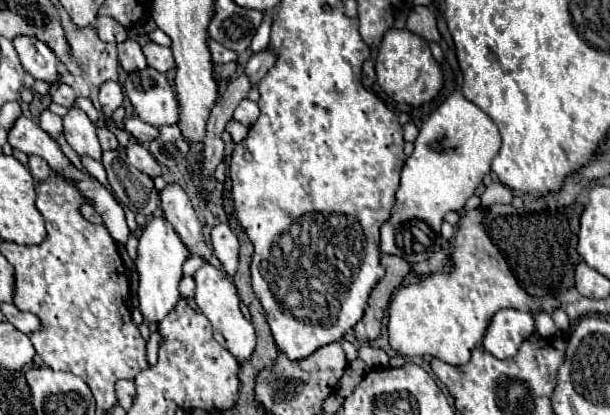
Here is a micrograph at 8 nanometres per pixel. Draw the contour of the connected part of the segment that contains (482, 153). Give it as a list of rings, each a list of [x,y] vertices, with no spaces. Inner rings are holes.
[[[452,92],[432,114],[430,118],[424,122],[424,126],[420,128],[418,138],[414,140],[414,152],[406,158],[402,174],[400,174],[400,188],[396,192],[396,204],[392,208],[392,216],[390,220],[380,228],[380,250],[384,254],[394,254],[394,256],[402,256],[406,258],[410,264],[414,262],[422,262],[426,258],[430,258],[436,250],[440,250],[440,226],[444,222],[444,216],[452,210],[462,210],[462,206],[466,204],[466,200],[476,192],[478,184],[484,180],[484,176],[488,176],[492,172],[490,164],[494,160],[494,156],[498,154],[500,148],[500,134],[496,124],[470,100],[466,100],[462,96],[462,92]],[[412,220],[420,220],[426,222],[432,230],[430,242],[424,244],[424,252],[414,252],[410,248],[410,252],[406,252],[404,246],[398,246],[396,242],[396,234],[400,230],[402,224],[412,222]]]

